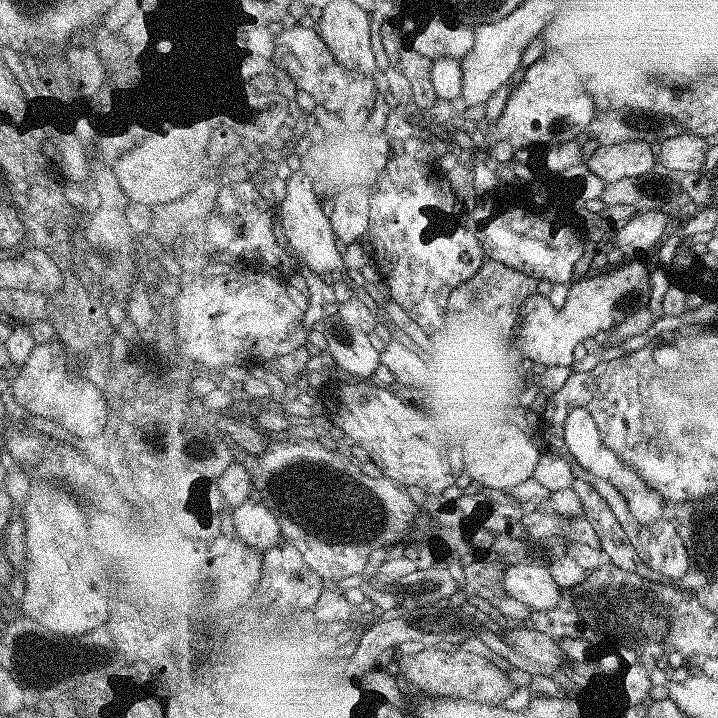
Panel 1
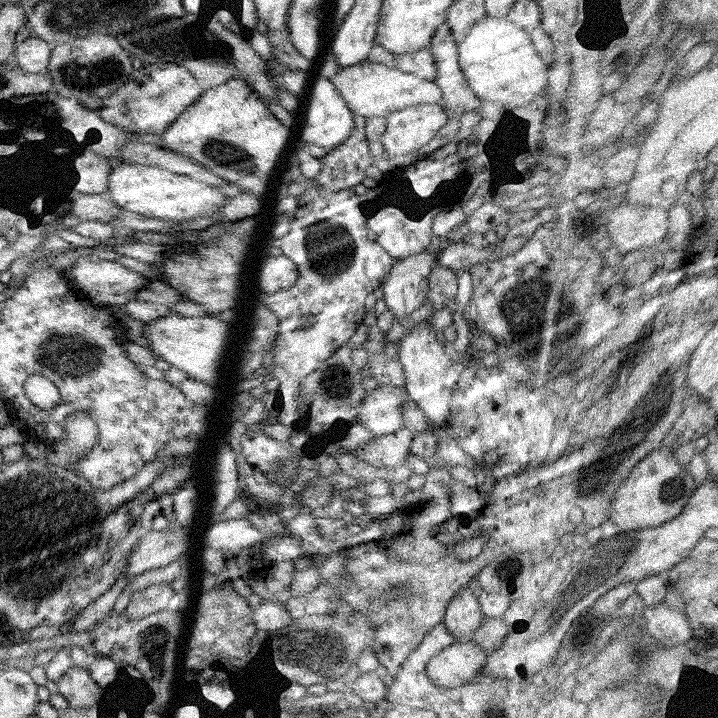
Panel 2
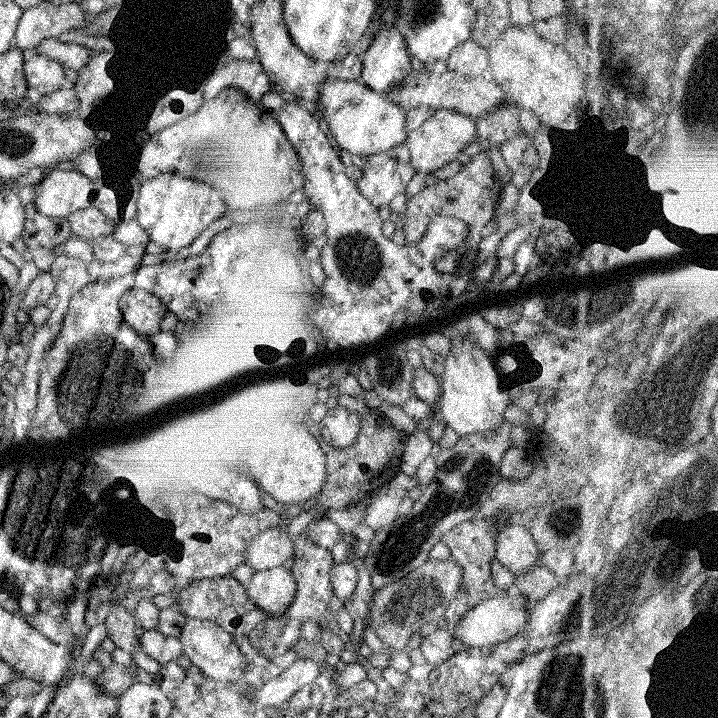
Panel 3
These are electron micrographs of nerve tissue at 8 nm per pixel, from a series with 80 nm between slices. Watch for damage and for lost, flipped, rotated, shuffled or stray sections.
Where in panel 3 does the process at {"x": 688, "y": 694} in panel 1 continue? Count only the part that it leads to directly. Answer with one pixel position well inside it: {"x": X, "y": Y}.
{"x": 27, "y": 654}

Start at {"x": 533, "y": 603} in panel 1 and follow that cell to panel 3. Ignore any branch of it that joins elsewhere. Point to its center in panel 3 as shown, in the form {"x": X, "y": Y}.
{"x": 269, "y": 591}

